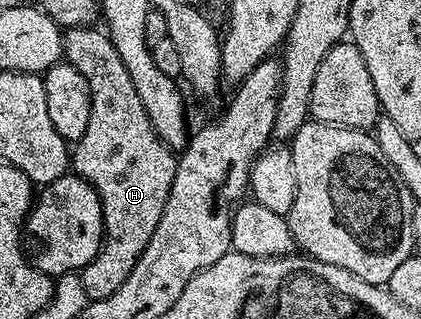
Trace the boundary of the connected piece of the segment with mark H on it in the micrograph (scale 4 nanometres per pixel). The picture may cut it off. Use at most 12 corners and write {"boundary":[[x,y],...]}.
{"boundary":[[64,30],[91,87],[71,169],[105,238],[80,270],[102,301],[135,271],[177,157],[151,127],[108,32]]}

